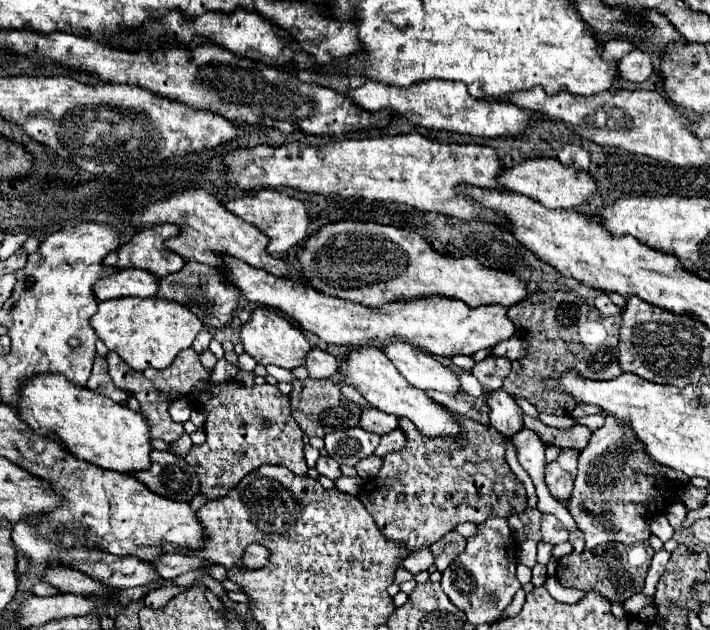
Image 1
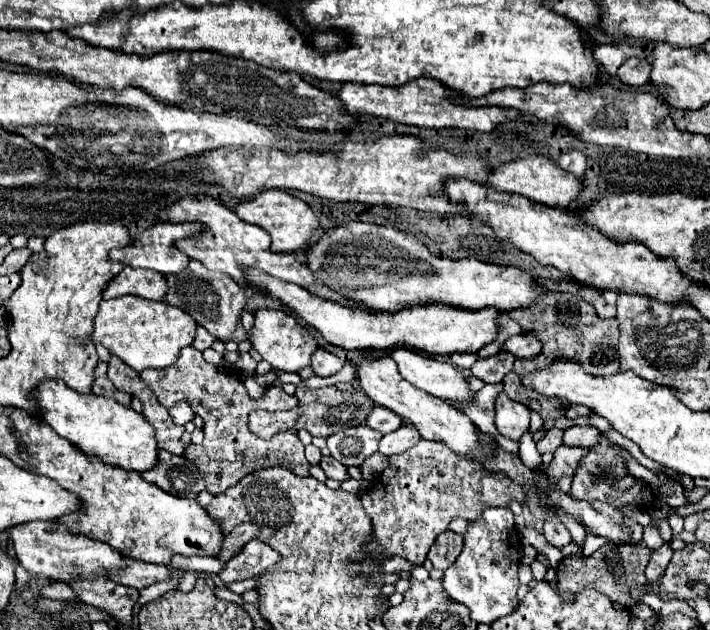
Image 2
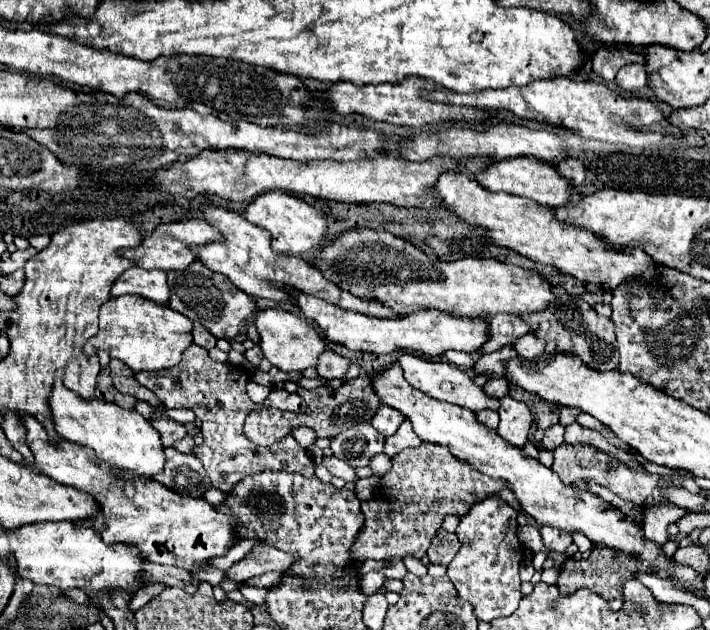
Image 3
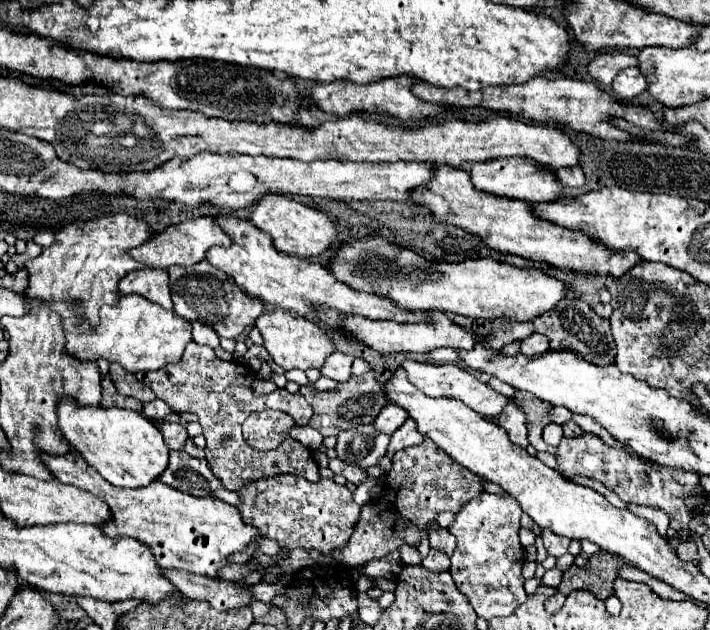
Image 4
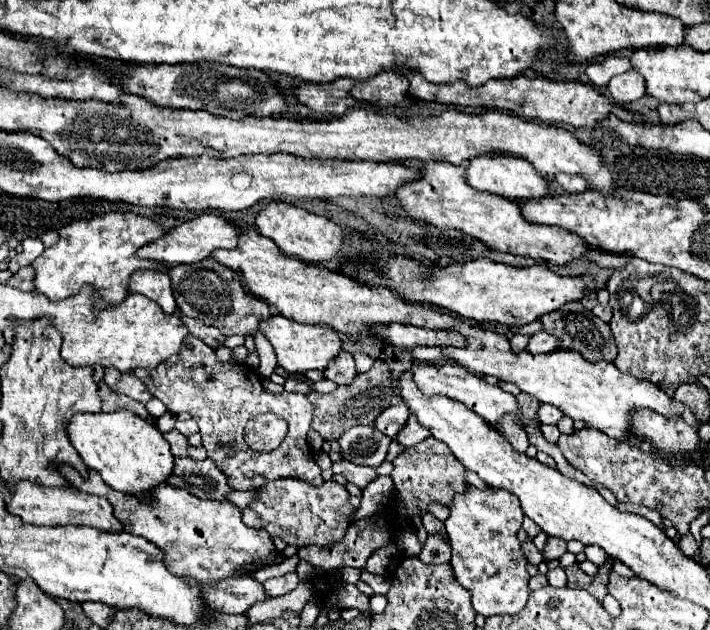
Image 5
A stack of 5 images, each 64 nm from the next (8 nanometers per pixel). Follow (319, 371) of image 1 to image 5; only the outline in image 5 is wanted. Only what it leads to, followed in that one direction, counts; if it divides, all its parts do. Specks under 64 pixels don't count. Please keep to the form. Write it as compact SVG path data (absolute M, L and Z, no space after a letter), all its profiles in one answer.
M342 352L336 360L336 364L332 364L332 368L326 368L324 370L324 376L336 384L352 384L354 378L356 378L356 364L354 364L354 358L352 354L348 352Z

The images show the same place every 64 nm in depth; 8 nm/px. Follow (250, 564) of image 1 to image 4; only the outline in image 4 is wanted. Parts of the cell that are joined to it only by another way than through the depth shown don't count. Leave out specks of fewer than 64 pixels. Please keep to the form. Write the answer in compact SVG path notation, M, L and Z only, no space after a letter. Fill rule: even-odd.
M426 438L422 444L398 450L392 456L392 470L386 476L386 494L382 494L376 502L362 506L360 520L354 526L354 532L344 548L330 554L296 548L286 560L280 560L280 566L284 572L298 572L300 568L322 564L356 568L364 566L372 558L386 556L402 544L418 546L422 538L428 538L426 524L436 522L438 512L452 510L456 514L460 510L460 504L466 504L472 496L476 496L476 492L482 492L480 478L452 460L450 454L438 448L430 438ZM378 506L382 506L382 510Z

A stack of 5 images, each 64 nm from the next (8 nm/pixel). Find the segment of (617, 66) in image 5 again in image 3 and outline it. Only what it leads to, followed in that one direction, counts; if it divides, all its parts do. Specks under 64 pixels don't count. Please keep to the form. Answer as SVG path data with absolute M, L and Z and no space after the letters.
M600 48L592 56L592 70L598 74L602 80L612 82L616 78L616 72L626 66L626 64L642 64L644 54L638 54L634 50L618 50L618 48Z

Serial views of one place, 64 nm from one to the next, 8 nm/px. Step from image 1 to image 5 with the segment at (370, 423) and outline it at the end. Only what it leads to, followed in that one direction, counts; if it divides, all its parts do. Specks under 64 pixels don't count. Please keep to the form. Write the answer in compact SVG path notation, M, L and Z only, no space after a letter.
M400 402L400 404L396 404L396 406L386 408L386 410L376 418L376 424L374 424L374 426L376 426L382 434L386 434L386 436L390 436L390 438L396 438L398 432L406 426L408 418L410 418L410 408L408 408L404 402Z

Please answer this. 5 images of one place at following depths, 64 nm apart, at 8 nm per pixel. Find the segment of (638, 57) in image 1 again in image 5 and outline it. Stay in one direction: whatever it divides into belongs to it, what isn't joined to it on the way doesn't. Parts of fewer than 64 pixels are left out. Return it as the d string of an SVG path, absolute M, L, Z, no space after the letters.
M628 70L620 76L614 76L608 84L608 92L610 96L614 98L616 104L628 104L628 102L634 102L634 100L640 100L646 90L644 90L644 78L634 72L634 70Z

